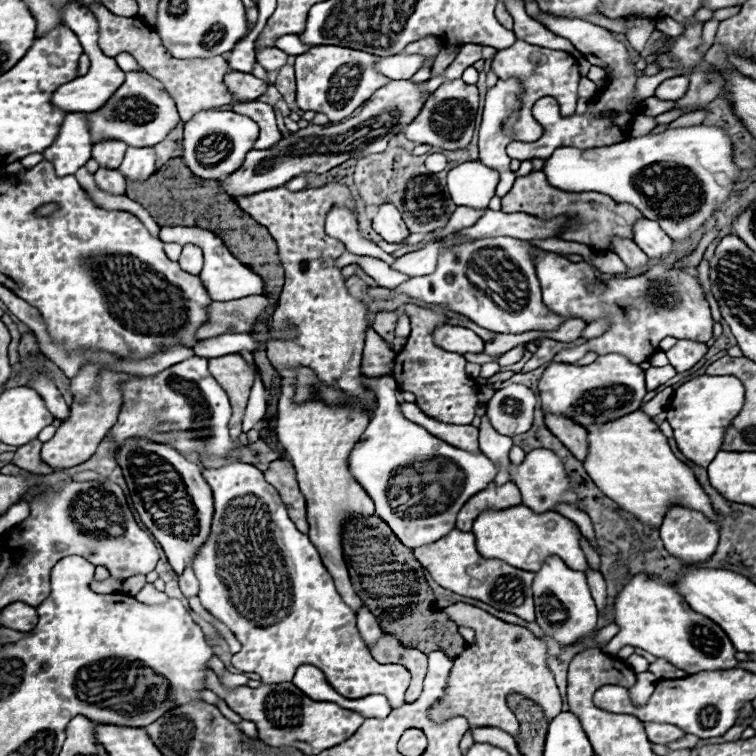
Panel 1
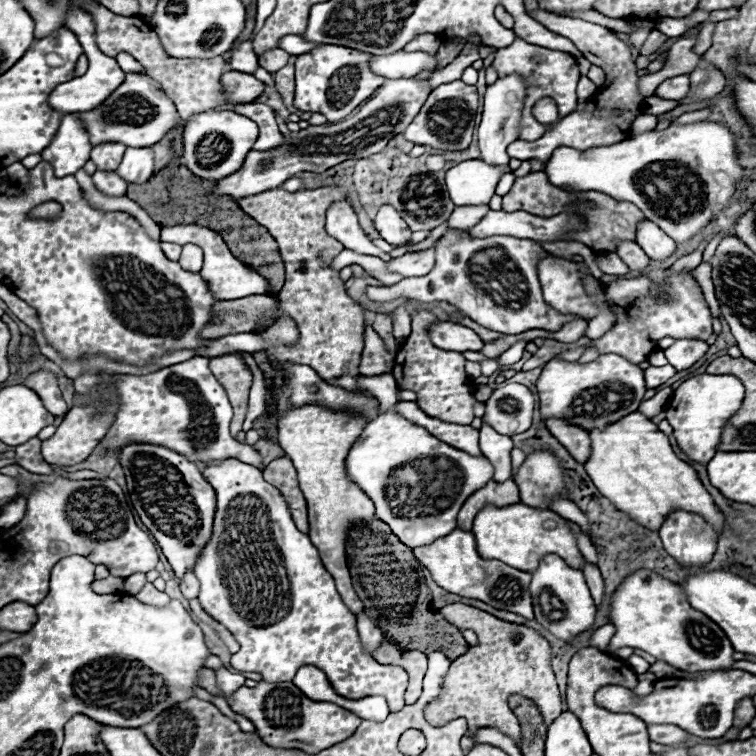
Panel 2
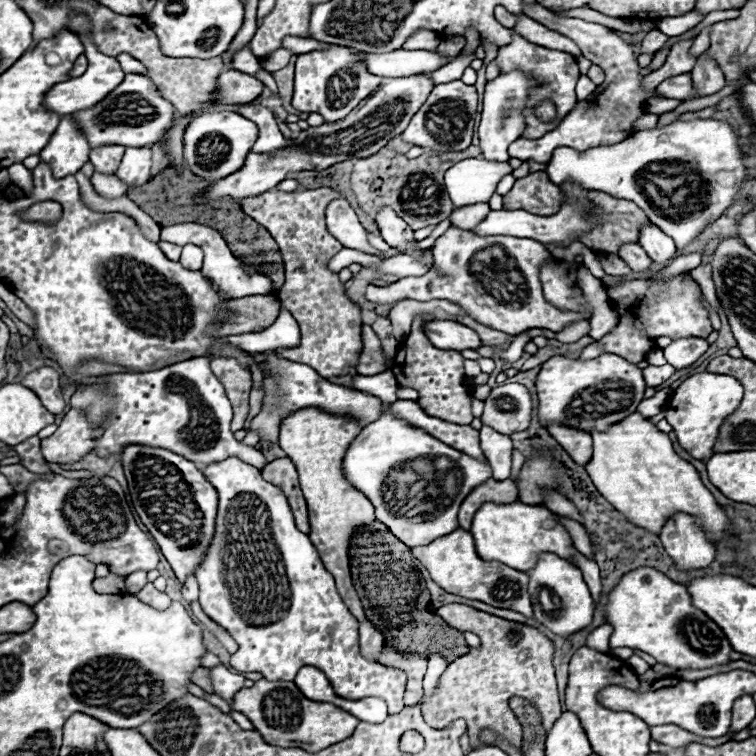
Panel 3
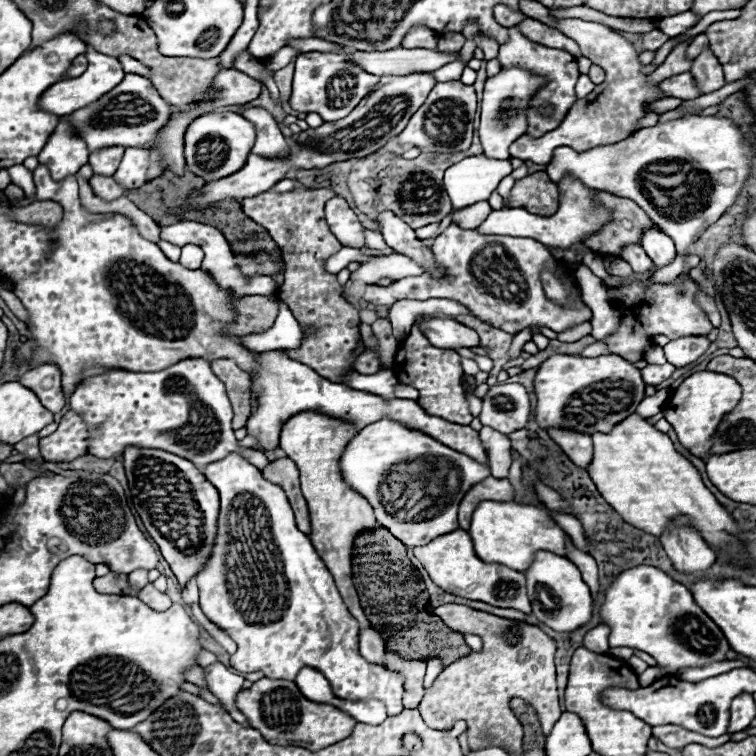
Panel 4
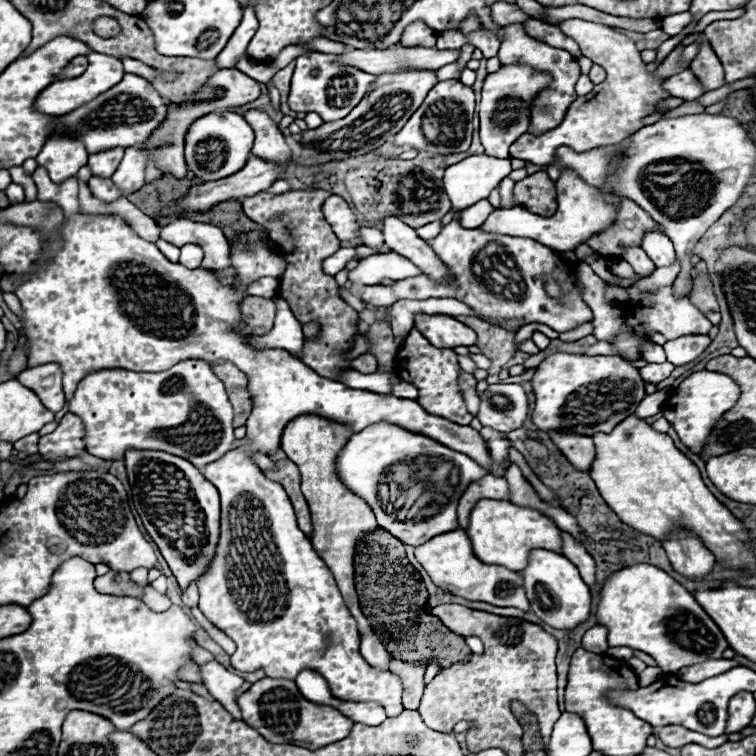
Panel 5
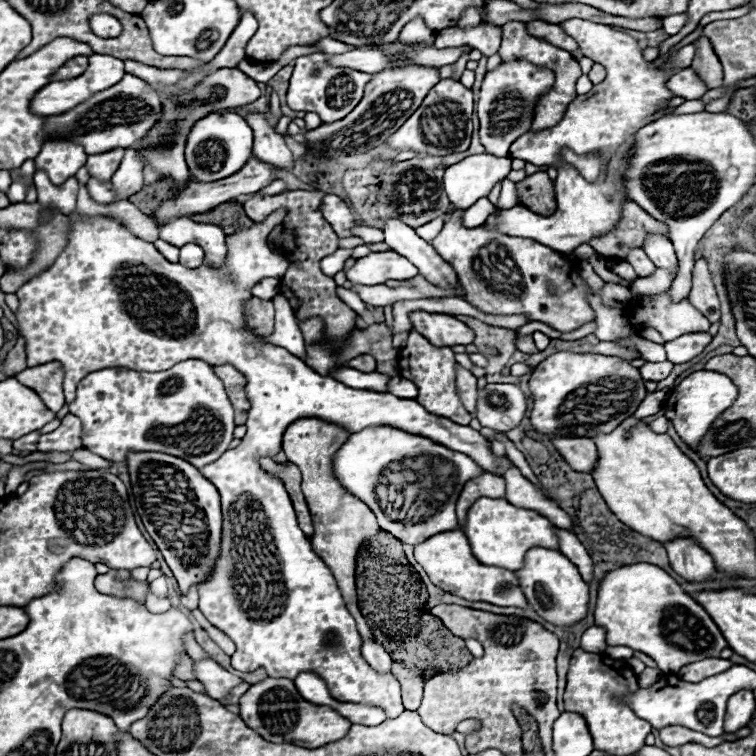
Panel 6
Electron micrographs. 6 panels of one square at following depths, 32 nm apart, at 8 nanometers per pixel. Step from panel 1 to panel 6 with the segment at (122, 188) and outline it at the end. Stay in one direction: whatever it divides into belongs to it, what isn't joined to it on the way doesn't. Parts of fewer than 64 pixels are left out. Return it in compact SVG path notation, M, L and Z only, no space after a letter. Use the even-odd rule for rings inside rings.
M90 178L86 188L88 188L90 198L96 200L98 204L110 204L114 200L114 196L116 196L114 188L112 188L112 182L100 182L100 180Z

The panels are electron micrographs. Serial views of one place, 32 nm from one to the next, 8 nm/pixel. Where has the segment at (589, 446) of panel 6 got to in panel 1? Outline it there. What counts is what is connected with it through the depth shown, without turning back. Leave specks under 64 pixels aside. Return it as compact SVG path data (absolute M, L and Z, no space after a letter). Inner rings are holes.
M548 416L548 430L582 462L588 454L588 432L566 416Z

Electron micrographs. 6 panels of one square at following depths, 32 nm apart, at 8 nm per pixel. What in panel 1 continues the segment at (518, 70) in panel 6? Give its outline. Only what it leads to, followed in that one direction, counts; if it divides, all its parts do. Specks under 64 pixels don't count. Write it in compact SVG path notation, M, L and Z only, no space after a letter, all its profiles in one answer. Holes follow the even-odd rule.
M516 78L508 80L498 80L496 86L488 88L486 100L484 100L484 114L482 114L482 124L480 124L480 160L488 164L490 168L496 168L500 174L496 196L504 196L510 192L516 176L510 170L510 158L506 154L506 146L514 140L512 138L512 126L518 122L518 112L520 112L520 96L522 96L522 84Z

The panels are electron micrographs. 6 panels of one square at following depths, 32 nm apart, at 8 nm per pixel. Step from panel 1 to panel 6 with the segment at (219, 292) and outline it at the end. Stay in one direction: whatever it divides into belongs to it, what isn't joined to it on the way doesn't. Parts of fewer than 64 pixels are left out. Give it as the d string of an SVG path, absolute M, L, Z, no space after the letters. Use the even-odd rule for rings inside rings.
M176 218L160 228L160 238L172 246L200 244L206 252L204 264L208 266L220 266L226 258L226 234L216 224L202 224L192 222L190 218ZM276 278L262 280L252 288L252 296L260 298L260 300L272 300L278 292L280 292L280 280L276 280Z

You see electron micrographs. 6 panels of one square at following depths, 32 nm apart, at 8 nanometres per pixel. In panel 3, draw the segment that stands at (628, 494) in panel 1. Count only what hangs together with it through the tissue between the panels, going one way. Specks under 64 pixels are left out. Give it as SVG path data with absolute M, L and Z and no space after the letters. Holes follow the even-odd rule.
M638 412L626 416L626 420L620 420L608 432L592 432L592 438L594 456L586 464L586 472L590 474L598 492L620 514L624 514L628 522L660 534L662 526L668 518L672 518L672 514L688 512L700 520L700 526L714 544L722 542L724 534L734 530L726 512L702 484L698 470L674 452L668 434L660 432Z

